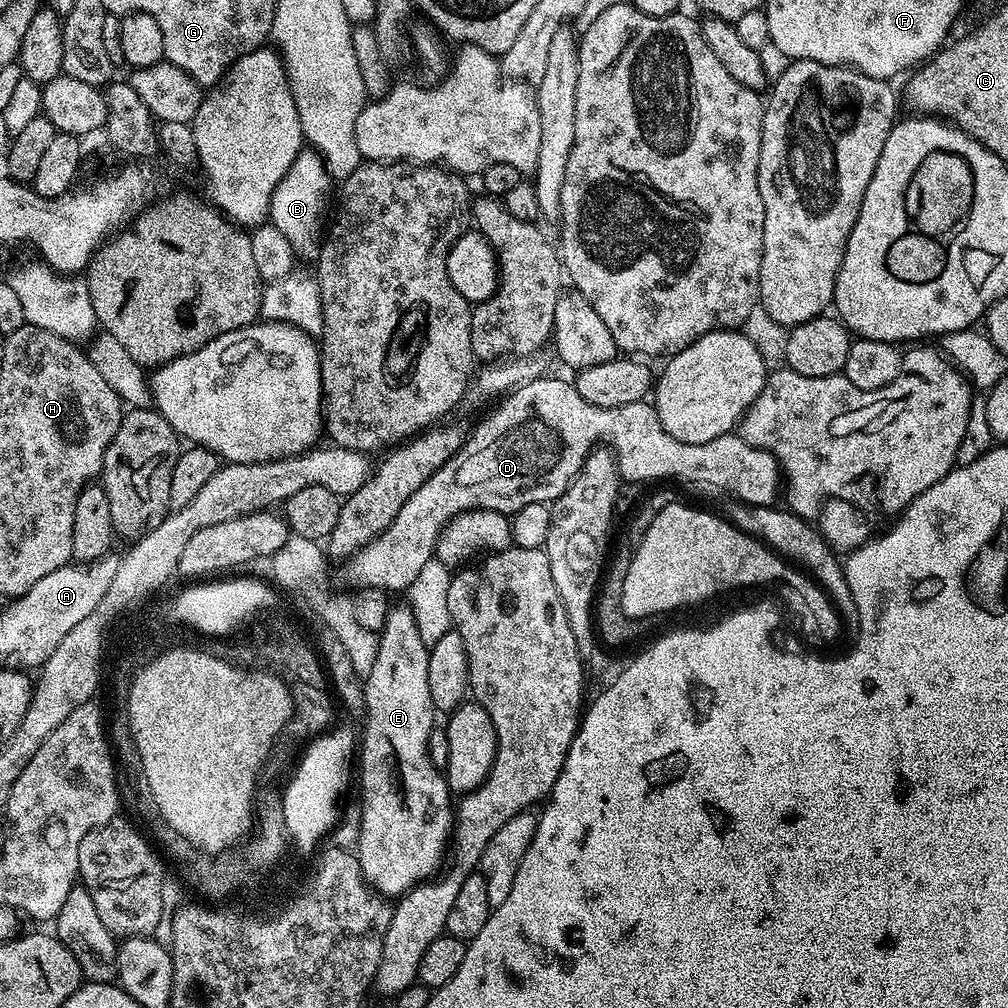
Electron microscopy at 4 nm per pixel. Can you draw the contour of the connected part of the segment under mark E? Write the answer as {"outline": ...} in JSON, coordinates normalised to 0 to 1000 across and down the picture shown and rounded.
{"outline":[[[397,597],[394,603],[393,600],[386,602],[381,623],[375,628],[373,652],[369,658],[368,665],[366,665],[363,674],[360,676],[363,709],[359,714],[361,716],[361,730],[359,726],[359,737],[355,742],[355,756],[357,752],[357,791],[355,791],[357,800],[357,834],[353,836],[351,844],[354,853],[357,855],[357,862],[361,872],[382,891],[396,891],[401,886],[406,885],[412,877],[419,877],[423,873],[430,872],[441,860],[442,846],[445,844],[446,834],[450,828],[450,794],[447,794],[449,791],[446,789],[443,773],[438,769],[438,763],[432,762],[425,751],[425,733],[431,721],[431,715],[429,715],[431,703],[427,696],[427,681],[423,674],[425,645],[426,640],[421,638],[409,604],[405,602],[404,598]]]}

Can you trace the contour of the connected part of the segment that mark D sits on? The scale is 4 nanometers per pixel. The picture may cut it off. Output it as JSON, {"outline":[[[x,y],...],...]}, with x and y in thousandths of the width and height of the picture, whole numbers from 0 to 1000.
{"outline":[[[544,376],[527,377],[503,390],[495,398],[497,401],[468,430],[463,430],[459,442],[428,474],[419,478],[411,490],[407,490],[403,502],[395,506],[395,514],[387,518],[385,525],[363,543],[353,547],[352,552],[344,557],[345,575],[349,581],[380,583],[386,589],[400,588],[411,577],[411,573],[415,573],[419,562],[431,555],[437,531],[451,512],[470,508],[473,504],[511,510],[527,500],[544,500],[553,496],[573,470],[584,448],[594,440],[606,444],[620,477],[680,476],[683,480],[699,480],[702,484],[723,488],[728,492],[726,494],[739,500],[766,502],[771,499],[770,487],[776,484],[774,461],[763,448],[744,442],[732,431],[721,438],[717,433],[708,435],[708,438],[695,440],[673,438],[673,435],[665,435],[665,431],[661,431],[646,400],[634,397],[625,403],[612,405],[589,403],[573,391],[570,380]]]}

